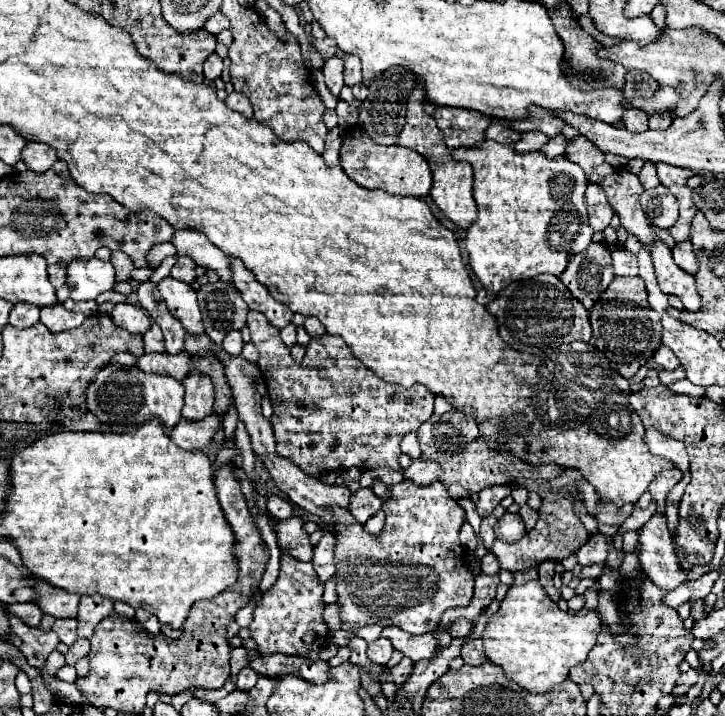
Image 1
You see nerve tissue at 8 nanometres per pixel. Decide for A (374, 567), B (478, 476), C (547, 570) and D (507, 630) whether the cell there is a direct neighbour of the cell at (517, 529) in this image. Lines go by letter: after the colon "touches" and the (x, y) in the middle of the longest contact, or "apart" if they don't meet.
A: apart
B: apart
C: apart
D: apart

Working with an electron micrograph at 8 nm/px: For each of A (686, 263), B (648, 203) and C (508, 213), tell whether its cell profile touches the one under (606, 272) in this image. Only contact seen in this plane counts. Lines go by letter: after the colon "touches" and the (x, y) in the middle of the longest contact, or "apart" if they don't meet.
A: apart
B: apart
C: touches (573, 255)

